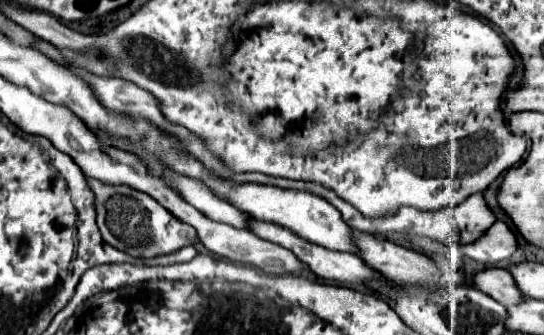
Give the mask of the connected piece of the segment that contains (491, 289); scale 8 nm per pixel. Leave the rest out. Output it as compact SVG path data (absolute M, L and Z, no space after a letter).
M490 268L490 270L478 272L474 276L474 284L476 284L476 288L480 288L488 296L492 296L494 300L504 304L506 308L516 306L524 300L524 294L516 286L512 274L506 272L504 268Z

